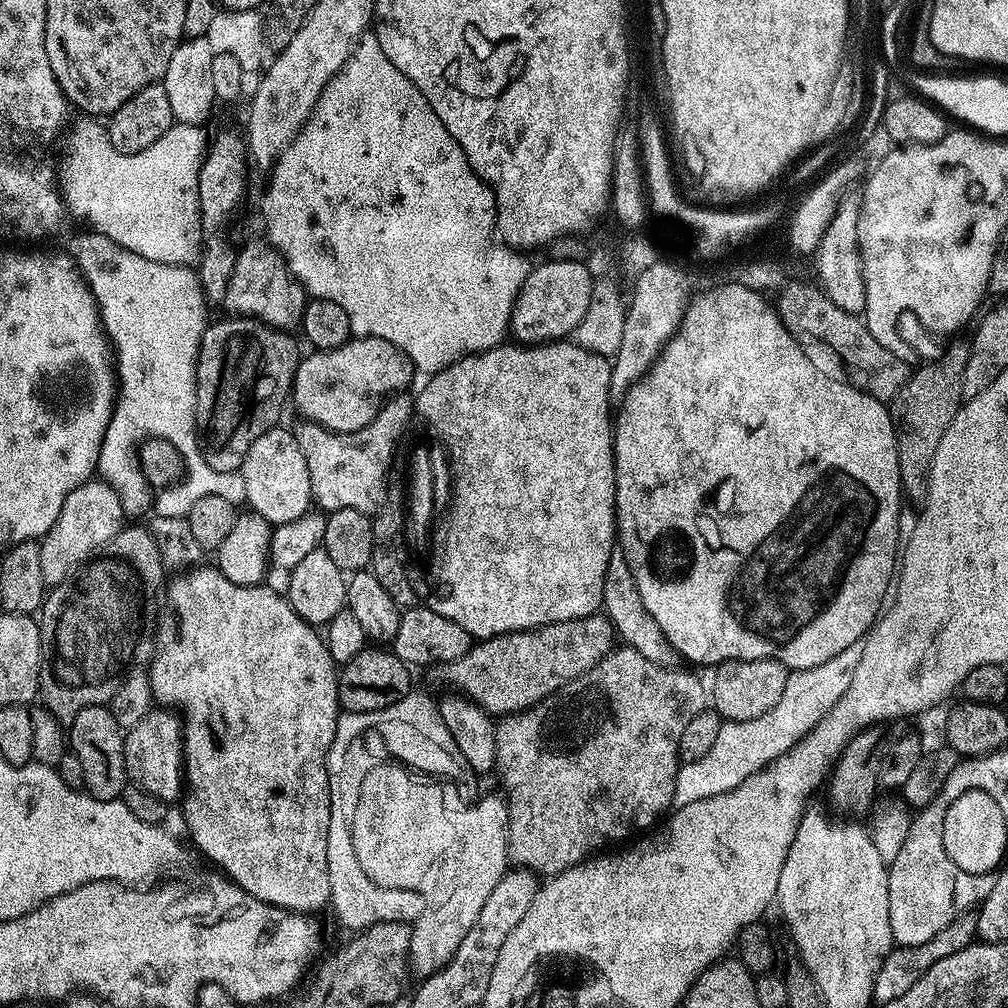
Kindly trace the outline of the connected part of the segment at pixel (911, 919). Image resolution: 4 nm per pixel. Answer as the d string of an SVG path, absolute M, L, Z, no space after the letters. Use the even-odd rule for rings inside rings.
M921 807L918 815L911 821L911 828L898 858L887 865L888 869L888 893L890 894L890 930L893 941L905 948L913 948L922 942L930 942L938 930L946 930L950 922L957 916L956 895L960 892L960 908L971 909L977 902L983 901L986 892L976 885L978 878L987 877L995 873L1005 863L1006 857L998 854L998 858L992 862L992 858L986 858L984 862L990 862L987 870L976 870L976 876L972 870L968 874L961 874L960 864L948 862L948 838L938 838L938 832L934 830L934 820L926 818L926 810Z

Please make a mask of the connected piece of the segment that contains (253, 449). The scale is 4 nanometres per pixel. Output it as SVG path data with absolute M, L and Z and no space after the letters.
M283 426L268 429L254 441L250 446L250 450L246 454L242 465L242 473L244 472L244 492L248 495L248 504L255 515L261 516L263 520L267 520L269 524L275 526L285 524L286 522L294 522L294 518L303 516L309 511L310 505L313 503L312 491L310 490L310 470L306 466L306 458L304 457L304 449L301 441L296 440L287 432Z

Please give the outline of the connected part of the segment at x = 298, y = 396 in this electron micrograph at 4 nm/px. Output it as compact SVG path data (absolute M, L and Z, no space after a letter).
M373 336L349 339L348 343L329 352L313 351L312 356L305 355L296 365L296 378L292 382L291 399L296 400L300 412L318 422L319 427L329 432L357 432L362 430L378 415L382 405L393 394L400 394L414 377L414 369L408 357L390 342Z

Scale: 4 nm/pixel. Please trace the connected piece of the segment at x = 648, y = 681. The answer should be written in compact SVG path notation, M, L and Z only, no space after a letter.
M627 646L617 647L615 650L609 652L608 657L601 664L595 664L593 668L586 674L582 674L577 680L570 681L564 688L559 689L555 694L549 695L543 701L542 709L544 708L544 716L539 716L536 710L525 710L519 714L508 714L503 717L504 721L499 721L496 724L496 767L495 771L500 772L499 783L503 787L503 799L508 805L508 858L513 865L519 866L521 869L527 870L540 878L551 878L557 876L560 872L565 872L568 868L572 868L575 864L583 864L585 860L589 859L593 854L599 853L603 844L612 844L615 840L624 840L631 832L643 833L645 830L651 829L657 823L656 819L660 815L663 817L665 813L672 808L672 799L674 798L674 786L676 785L676 769L678 761L681 759L682 751L680 749L680 739L682 738L683 730L695 715L706 708L706 684L699 680L696 676L691 676L690 673L684 672L685 670L671 671L668 669L660 668L658 665L648 662L646 658L638 654L637 650Z

